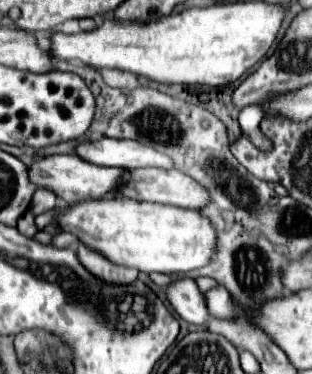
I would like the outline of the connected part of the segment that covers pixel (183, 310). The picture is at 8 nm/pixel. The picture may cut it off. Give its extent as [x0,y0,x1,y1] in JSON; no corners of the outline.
[166,278,210,324]

